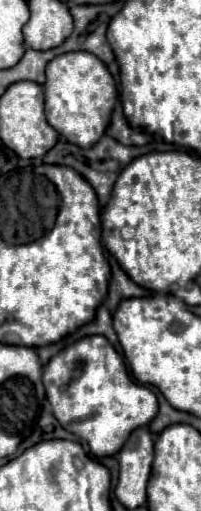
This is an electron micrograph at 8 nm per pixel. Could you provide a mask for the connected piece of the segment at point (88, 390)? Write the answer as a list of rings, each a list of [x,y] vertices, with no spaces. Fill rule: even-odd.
[[[103,335],[83,337],[59,351],[47,363],[43,383],[55,419],[63,429],[85,439],[95,457],[119,453],[131,431],[149,425],[159,409],[155,393],[129,377],[123,359]]]

